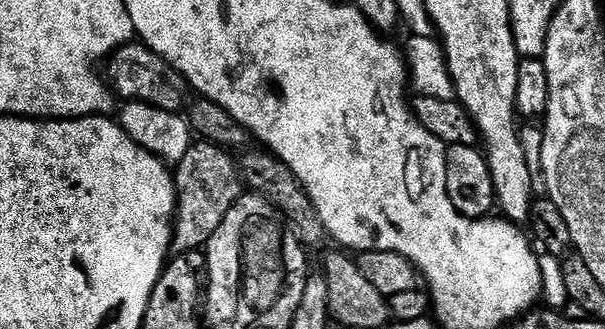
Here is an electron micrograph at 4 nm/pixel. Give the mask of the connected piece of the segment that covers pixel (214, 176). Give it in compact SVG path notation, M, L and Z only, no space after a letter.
M206 141L192 142L189 153L174 164L175 222L171 233L171 251L175 255L206 248L208 241L221 229L225 213L245 194L245 184L238 162L224 148Z

